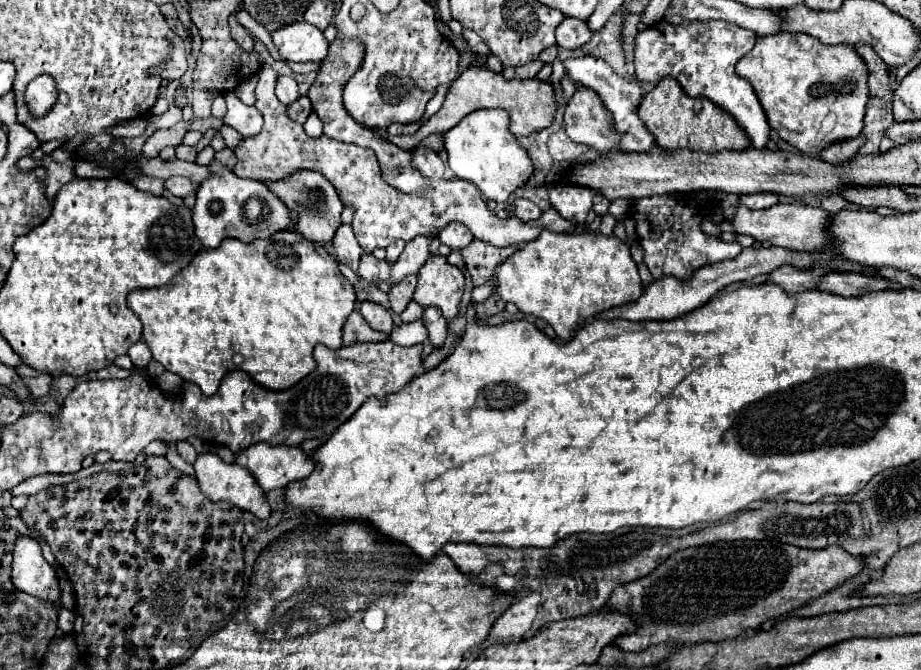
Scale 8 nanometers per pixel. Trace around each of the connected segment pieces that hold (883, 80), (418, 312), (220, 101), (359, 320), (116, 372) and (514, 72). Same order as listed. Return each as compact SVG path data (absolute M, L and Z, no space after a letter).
M857 44L855 46L857 54L867 62L869 68L869 94L871 98L883 98L885 102L889 102L893 98L893 92L889 88L889 74L887 74L887 66L883 66L883 60L875 54L875 50L867 44Z
M409 302L407 304L407 308L403 310L403 314L401 314L401 320L403 322L413 322L413 320L417 320L417 318L421 318L423 316L423 306L419 306L417 302Z
M213 90L211 92L211 104L213 104L213 116L215 118L221 118L221 116L225 116L227 114L226 102L221 92L217 92L217 90Z
M357 310L351 312L351 316L347 318L347 322L343 326L343 344L347 344L347 346L357 344L357 342L383 342L387 338L389 338L389 334L373 330Z
M111 364L111 366L103 368L103 370L99 370L97 378L101 378L101 380L107 380L107 378L127 378L129 374L131 374L131 370L125 370L125 368L119 368L119 366Z
M533 60L529 64L517 66L517 68L503 68L503 76L505 78L535 78L535 74L543 68L545 62L541 60Z

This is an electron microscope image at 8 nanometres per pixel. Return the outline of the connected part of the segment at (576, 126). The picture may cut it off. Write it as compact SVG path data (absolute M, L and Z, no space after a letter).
M577 88L569 100L565 132L573 142L595 148L603 156L621 152L621 134L613 124L613 114L591 88Z

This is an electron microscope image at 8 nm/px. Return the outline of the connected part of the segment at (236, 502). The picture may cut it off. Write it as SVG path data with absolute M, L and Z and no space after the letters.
M199 454L197 460L195 460L195 464L193 464L193 468L195 468L197 484L199 484L201 492L203 492L207 498L231 502L233 506L237 506L237 508L241 508L241 510L253 512L253 514L255 514L257 518L261 518L261 520L269 518L271 508L269 508L269 504L265 502L265 494L263 494L263 490L259 490L259 486L257 486L255 478L251 476L249 470L245 470L245 468L241 468L241 466L237 466L237 464L227 464L227 462L223 462L217 454Z

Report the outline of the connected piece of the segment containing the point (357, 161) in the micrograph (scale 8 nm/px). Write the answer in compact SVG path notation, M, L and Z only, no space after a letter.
M263 66L259 86L255 88L255 108L263 114L265 124L263 130L253 136L253 138L243 138L237 148L237 164L233 168L235 174L241 178L253 178L253 180L279 180L285 178L287 174L309 168L321 172L337 190L343 206L353 206L355 208L355 220L353 220L353 230L357 232L359 246L367 252L373 252L375 248L385 248L389 246L395 238L411 240L419 234L429 234L433 230L441 230L445 224L451 220L463 222L477 240L489 242L493 246L513 246L513 244L525 244L535 240L541 230L553 230L559 234L573 234L581 230L579 224L569 222L563 218L557 210L549 208L547 212L541 214L541 218L533 222L523 222L515 216L509 216L501 220L491 212L481 198L479 190L471 186L471 182L463 182L461 178L451 178L451 180L433 180L433 186L429 192L415 192L415 194L405 194L401 190L395 190L381 178L379 162L375 158L375 152L371 148L361 148L357 144L347 144L347 142L337 142L327 138L325 134L319 138L307 136L301 124L293 122L287 112L285 104L279 102L275 96L275 80L277 72L269 66Z

